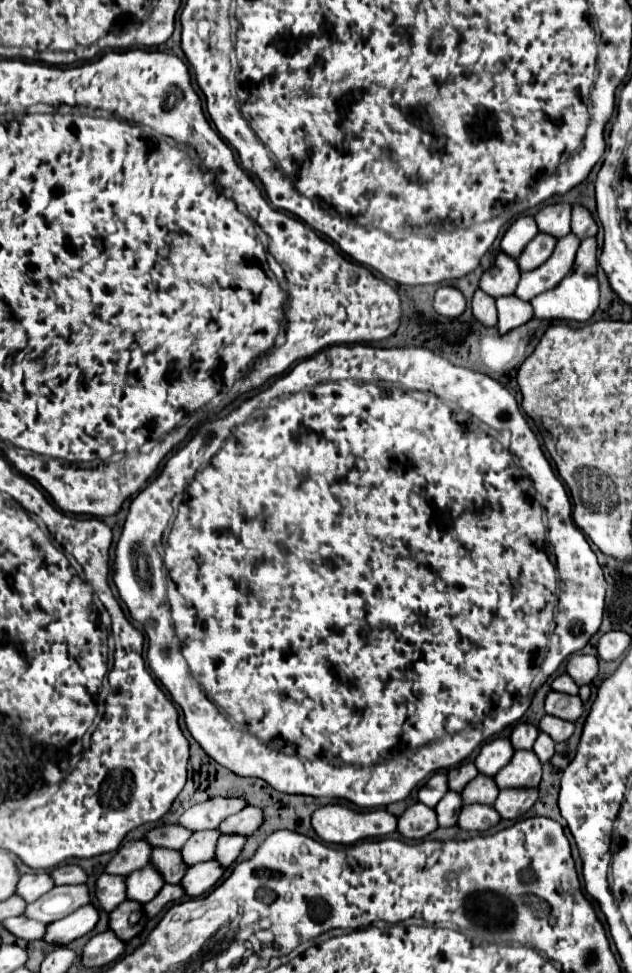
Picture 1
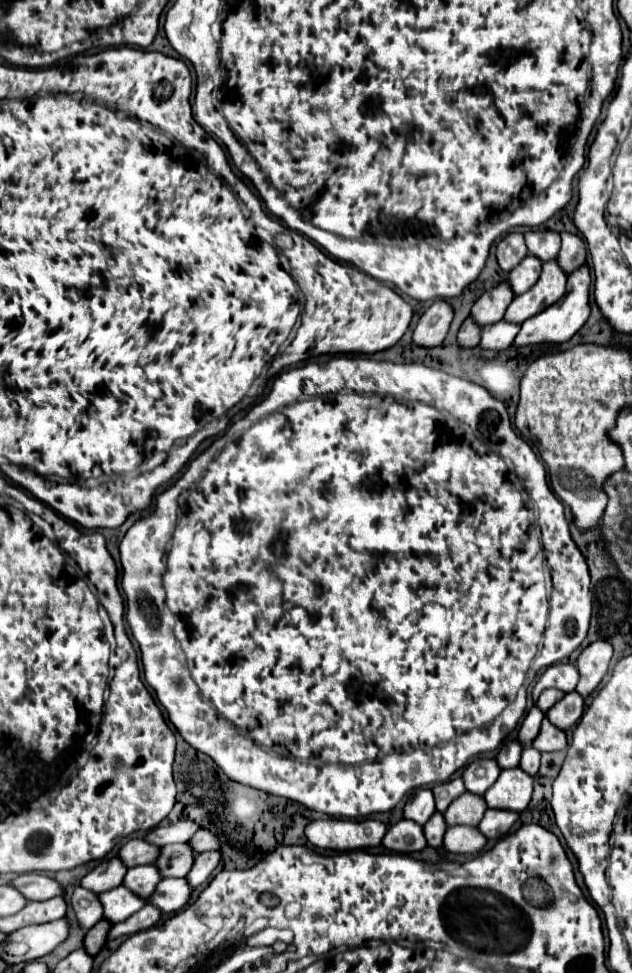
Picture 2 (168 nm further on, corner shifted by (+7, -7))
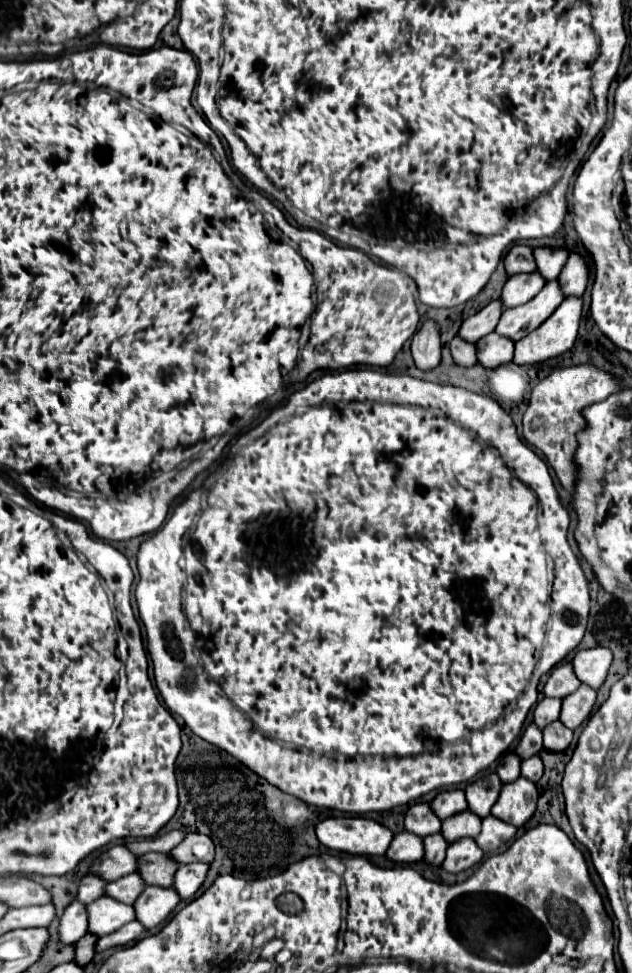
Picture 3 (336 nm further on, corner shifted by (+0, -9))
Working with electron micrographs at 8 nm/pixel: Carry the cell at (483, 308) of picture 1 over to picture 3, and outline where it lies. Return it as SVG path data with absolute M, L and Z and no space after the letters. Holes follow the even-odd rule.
M456 336L452 342L450 342L450 350L452 350L452 358L456 364L462 364L462 366L470 366L470 364L476 364L476 344L472 342L466 342L464 338Z

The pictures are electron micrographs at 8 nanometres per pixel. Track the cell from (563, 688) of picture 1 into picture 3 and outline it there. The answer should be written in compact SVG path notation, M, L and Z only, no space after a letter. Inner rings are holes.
M542 698L534 710L534 722L544 728L546 724L558 720L560 716L560 704L562 700L560 698Z

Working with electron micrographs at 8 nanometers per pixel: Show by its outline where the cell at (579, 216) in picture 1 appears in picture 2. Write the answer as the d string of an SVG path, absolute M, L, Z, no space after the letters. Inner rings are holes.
M563 232L561 240L563 240L563 246L559 250L557 262L565 274L571 274L571 270L579 270L579 266L585 264L585 256L587 256L585 244L579 236L569 234L569 232Z

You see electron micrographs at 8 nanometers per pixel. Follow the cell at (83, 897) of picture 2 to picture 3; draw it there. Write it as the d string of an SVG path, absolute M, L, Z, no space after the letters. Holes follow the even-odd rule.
M72 902L60 920L60 940L64 944L76 944L88 932L88 912L82 902Z

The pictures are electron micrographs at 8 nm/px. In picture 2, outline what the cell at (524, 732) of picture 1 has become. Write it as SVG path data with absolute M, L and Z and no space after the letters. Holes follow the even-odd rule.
M513 740L513 742L507 742L507 744L501 746L501 750L499 750L499 754L497 754L495 760L497 760L497 764L499 764L501 770L505 770L505 768L515 768L515 766L519 766L521 752L523 752L521 744L519 744L517 740Z

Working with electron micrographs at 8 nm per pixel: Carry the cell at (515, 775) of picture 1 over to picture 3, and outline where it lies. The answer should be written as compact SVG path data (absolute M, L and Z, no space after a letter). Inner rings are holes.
M520 776L514 782L502 786L500 798L492 806L492 816L500 816L514 826L524 826L536 810L538 790L536 784Z

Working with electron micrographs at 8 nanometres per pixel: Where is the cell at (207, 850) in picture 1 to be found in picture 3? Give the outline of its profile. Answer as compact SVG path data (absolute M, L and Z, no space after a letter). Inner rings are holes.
M150 852L138 858L138 874L144 876L146 884L170 888L174 884L174 874L180 864L170 854Z

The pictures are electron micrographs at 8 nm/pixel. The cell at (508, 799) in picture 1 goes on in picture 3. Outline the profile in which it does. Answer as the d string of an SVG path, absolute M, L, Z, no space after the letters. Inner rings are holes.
M490 814L482 820L482 832L476 836L476 842L484 852L490 852L510 842L514 836L516 836L516 826Z

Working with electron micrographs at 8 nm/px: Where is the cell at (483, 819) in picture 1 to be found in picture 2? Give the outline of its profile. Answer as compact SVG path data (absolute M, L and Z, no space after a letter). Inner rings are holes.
M451 826L445 832L445 850L451 854L475 854L487 844L487 838L471 826Z

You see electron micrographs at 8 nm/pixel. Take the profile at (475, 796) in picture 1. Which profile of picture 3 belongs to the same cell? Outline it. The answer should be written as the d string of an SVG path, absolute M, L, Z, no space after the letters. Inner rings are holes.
M464 810L442 822L442 834L448 842L454 842L464 836L476 838L480 834L480 822L482 822L480 816L476 816L472 810Z

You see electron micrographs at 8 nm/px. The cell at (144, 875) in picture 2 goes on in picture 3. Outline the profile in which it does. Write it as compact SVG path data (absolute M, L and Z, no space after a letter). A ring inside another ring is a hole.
M134 872L130 876L122 876L116 882L110 882L106 886L106 894L124 904L134 904L144 888L146 888L146 882L142 880L142 876L138 876L138 872Z

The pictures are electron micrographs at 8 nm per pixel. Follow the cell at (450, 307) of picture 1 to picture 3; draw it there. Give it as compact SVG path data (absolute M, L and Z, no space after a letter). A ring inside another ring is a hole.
M426 320L420 326L420 330L414 334L414 340L412 340L414 362L422 370L436 368L440 362L440 350L442 350L440 326L436 320Z

